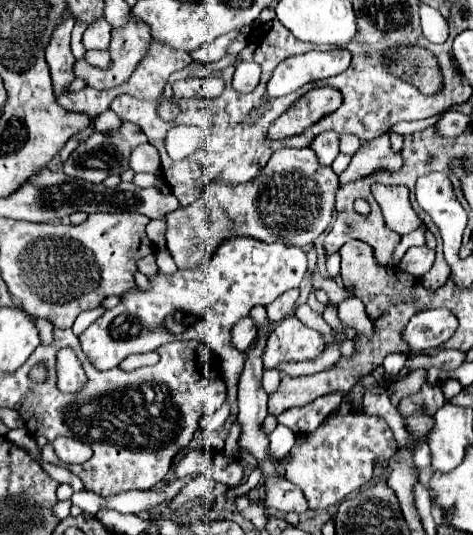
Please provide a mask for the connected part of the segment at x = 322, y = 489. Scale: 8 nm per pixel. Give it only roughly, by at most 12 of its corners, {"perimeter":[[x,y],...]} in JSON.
{"perimeter":[[337,409],[281,467],[311,509],[373,478],[397,450],[385,419]]}

